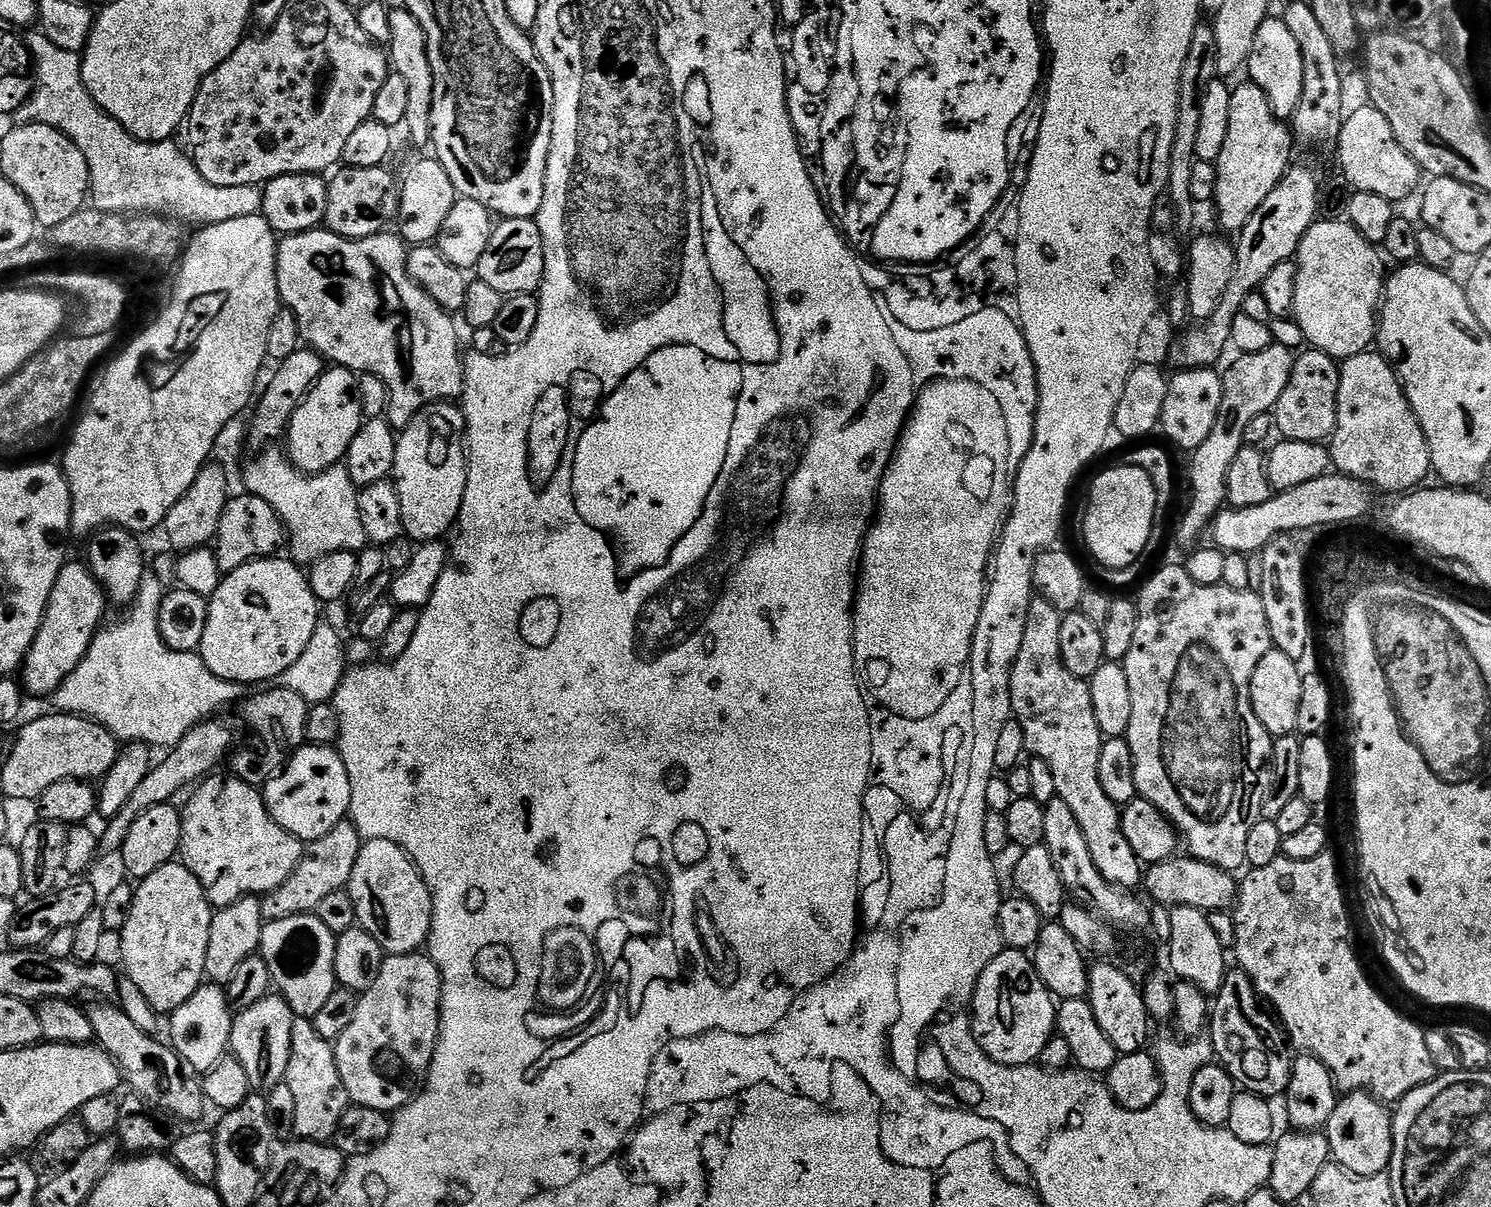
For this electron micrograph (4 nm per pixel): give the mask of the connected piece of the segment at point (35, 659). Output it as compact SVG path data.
M64 563L58 574L58 582L54 582L54 590L50 590L50 602L44 611L38 634L24 656L22 688L29 697L48 698L56 692L58 686L76 669L78 662L82 662L88 647L102 627L107 608L110 608L110 601L104 587L88 569L87 563Z

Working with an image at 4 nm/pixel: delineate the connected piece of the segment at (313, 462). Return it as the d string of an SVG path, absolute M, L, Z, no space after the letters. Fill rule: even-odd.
M329 367L294 410L286 429L286 455L295 468L309 474L337 467L350 450L354 434L358 434L366 417L359 396L357 373L349 368Z

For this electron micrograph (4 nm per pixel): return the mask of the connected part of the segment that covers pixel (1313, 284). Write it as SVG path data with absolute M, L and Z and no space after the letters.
M1320 218L1308 227L1294 263L1296 285L1291 315L1305 341L1315 351L1325 352L1337 362L1369 351L1376 338L1378 309L1386 283L1385 261L1377 245L1362 238L1347 219Z

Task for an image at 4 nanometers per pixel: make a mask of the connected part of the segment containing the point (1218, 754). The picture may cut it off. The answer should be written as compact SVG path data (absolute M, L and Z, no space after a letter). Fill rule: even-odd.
M1179 563L1158 568L1139 585L1140 596L1135 597L1138 626L1134 630L1134 643L1130 645L1130 654L1126 654L1122 661L1130 686L1130 726L1126 739L1132 751L1134 787L1139 799L1149 800L1151 804L1158 806L1158 810L1164 812L1165 818L1172 821L1183 847L1184 844L1188 847L1185 848L1187 855L1194 860L1210 862L1222 870L1236 874L1239 873L1240 867L1245 867L1246 838L1250 834L1250 826L1254 826L1254 822L1260 819L1262 794L1266 794L1266 786L1272 777L1274 738L1262 726L1262 722L1258 722L1250 702L1250 678L1254 678L1254 669L1258 667L1258 662L1262 662L1262 658L1266 658L1266 654L1273 648L1270 622L1266 622L1266 606L1262 606L1259 592L1234 590L1223 583L1202 586L1194 582L1194 578L1190 578L1190 574Z

